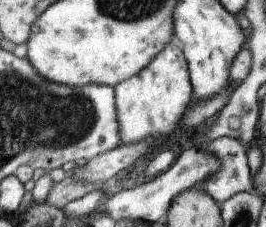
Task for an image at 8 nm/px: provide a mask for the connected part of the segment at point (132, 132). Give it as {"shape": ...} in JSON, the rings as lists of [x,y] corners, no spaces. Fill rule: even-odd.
{"shape":[[[168,44],[164,52],[138,74],[116,87],[116,108],[122,124],[122,144],[142,142],[148,136],[176,136],[188,108],[195,103],[191,63],[178,44]]]}

